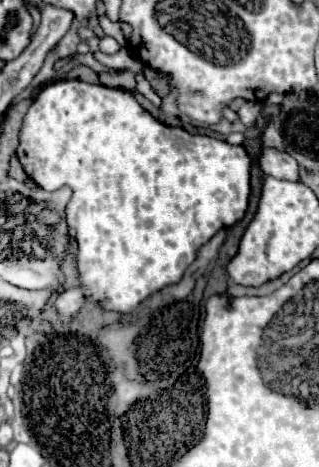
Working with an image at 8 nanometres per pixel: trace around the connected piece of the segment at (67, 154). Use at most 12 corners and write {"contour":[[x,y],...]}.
{"contour":[[45,85],[17,157],[69,185],[81,285],[131,313],[243,219],[243,147]]}

